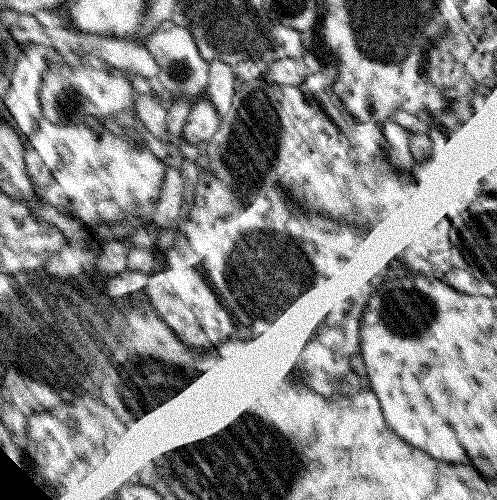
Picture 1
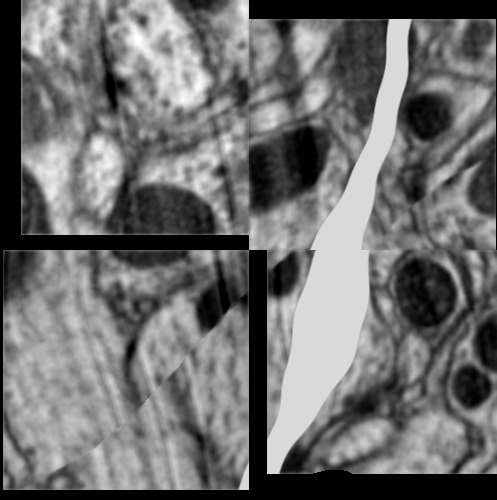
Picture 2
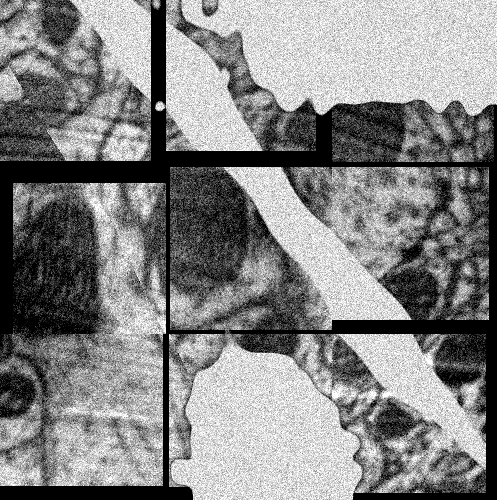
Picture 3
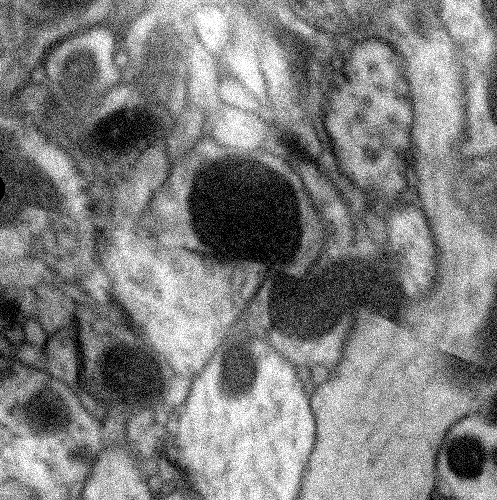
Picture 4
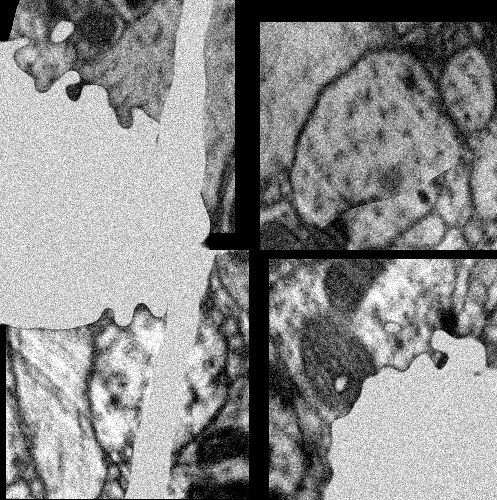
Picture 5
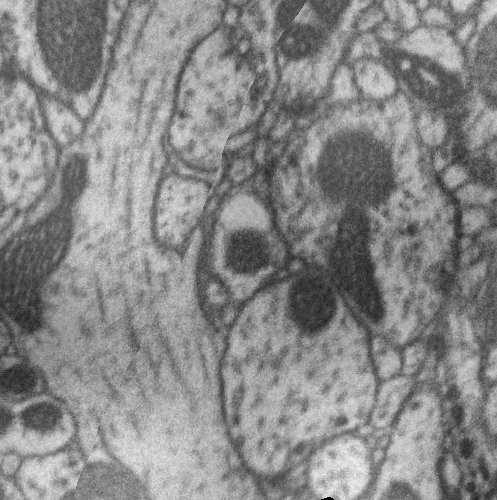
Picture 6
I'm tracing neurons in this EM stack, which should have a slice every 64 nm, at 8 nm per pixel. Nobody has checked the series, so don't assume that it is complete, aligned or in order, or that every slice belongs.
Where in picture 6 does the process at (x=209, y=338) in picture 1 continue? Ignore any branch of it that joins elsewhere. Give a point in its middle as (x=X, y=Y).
(x=181, y=201)

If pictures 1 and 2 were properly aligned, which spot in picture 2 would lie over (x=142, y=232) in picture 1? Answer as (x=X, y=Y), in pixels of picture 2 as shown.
(x=147, y=125)

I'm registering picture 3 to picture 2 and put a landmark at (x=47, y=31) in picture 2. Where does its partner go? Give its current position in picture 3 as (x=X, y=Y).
(x=83, y=51)

